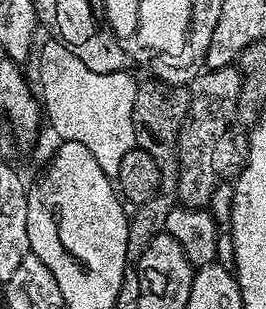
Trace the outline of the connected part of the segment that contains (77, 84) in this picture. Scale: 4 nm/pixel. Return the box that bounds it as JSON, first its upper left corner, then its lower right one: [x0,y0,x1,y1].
[38,40,137,177]

